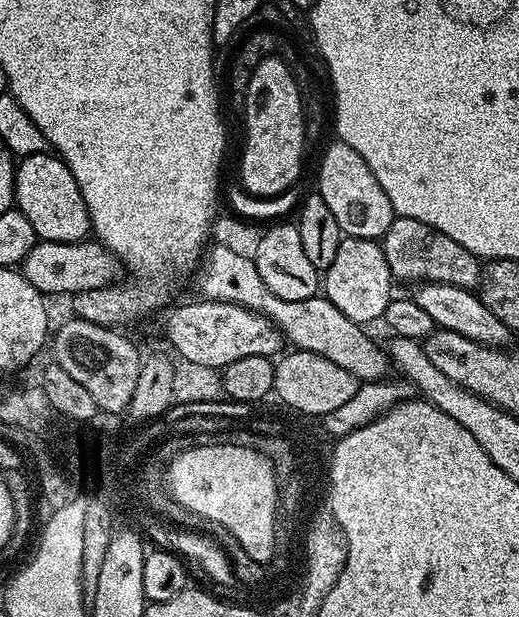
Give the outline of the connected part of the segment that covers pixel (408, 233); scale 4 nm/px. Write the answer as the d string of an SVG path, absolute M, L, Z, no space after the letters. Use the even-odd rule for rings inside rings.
M396 216L389 230L381 238L383 253L389 262L389 270L396 281L415 280L430 282L440 280L442 284L452 284L472 290L478 289L481 279L481 260L465 246L447 237L441 230L417 222L417 218Z

